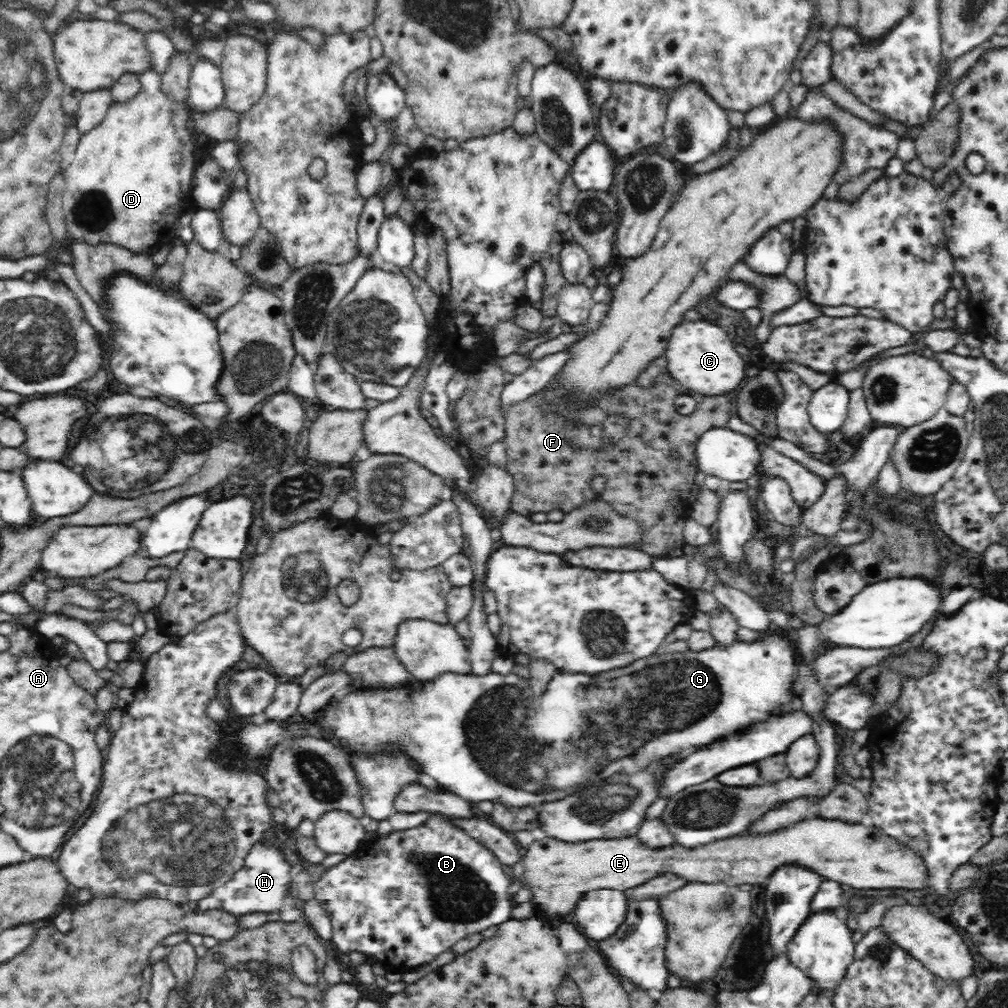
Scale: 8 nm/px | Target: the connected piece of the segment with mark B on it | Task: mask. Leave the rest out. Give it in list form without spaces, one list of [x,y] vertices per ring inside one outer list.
[[[434,813],[432,818],[428,822],[424,822],[422,826],[403,831],[392,831],[383,837],[378,836],[362,846],[358,851],[350,853],[345,860],[336,864],[336,866],[326,868],[322,872],[320,880],[314,884],[314,898],[320,902],[322,908],[330,917],[333,928],[331,939],[340,952],[344,952],[344,954],[363,952],[370,956],[372,961],[380,962],[387,970],[404,973],[407,970],[429,964],[432,960],[438,958],[442,952],[450,950],[456,942],[460,942],[460,940],[464,940],[464,938],[468,938],[468,936],[472,936],[476,932],[482,932],[490,928],[490,926],[498,926],[498,924],[502,924],[502,922],[506,922],[510,918],[514,900],[512,900],[512,895],[508,892],[508,886],[511,884],[510,878],[506,876],[502,865],[489,848],[452,826],[449,823],[449,819],[446,819],[444,815]]]

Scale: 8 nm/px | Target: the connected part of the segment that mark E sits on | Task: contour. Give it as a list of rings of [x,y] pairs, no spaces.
[[[804,820],[798,822],[792,828],[780,830],[776,834],[768,834],[762,838],[730,838],[714,844],[706,844],[702,848],[696,848],[694,852],[684,848],[664,848],[662,852],[650,852],[638,844],[634,838],[622,838],[622,840],[588,840],[588,842],[562,842],[554,838],[542,838],[532,842],[526,848],[524,860],[522,860],[522,878],[526,882],[526,890],[532,896],[532,902],[544,910],[550,916],[564,916],[570,914],[576,908],[576,902],[580,900],[580,894],[598,890],[598,888],[618,888],[628,890],[644,884],[646,880],[658,876],[660,872],[674,872],[688,880],[696,882],[724,882],[724,884],[758,884],[764,882],[778,864],[786,864],[788,860],[796,860],[796,864],[806,864],[814,868],[818,874],[826,876],[828,880],[844,882],[852,888],[912,888],[920,890],[926,885],[926,866],[919,856],[910,850],[905,844],[899,843],[895,838],[885,835],[878,827],[860,824],[846,824],[838,820]]]

